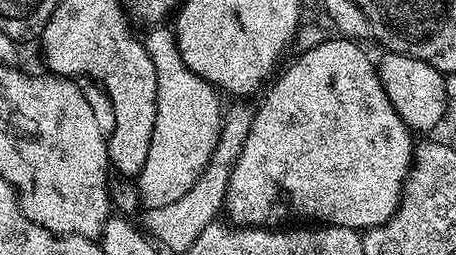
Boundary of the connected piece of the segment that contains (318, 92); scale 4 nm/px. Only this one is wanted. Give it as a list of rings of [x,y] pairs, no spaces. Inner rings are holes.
[[[324,38],[322,43],[310,47],[308,51],[296,54],[296,59],[291,64],[289,64],[290,62],[286,64],[287,72],[283,76],[280,74],[266,88],[265,94],[262,96],[262,98],[264,97],[263,104],[259,108],[257,106],[254,108],[245,149],[241,149],[241,157],[235,162],[235,167],[231,170],[229,177],[225,215],[232,224],[275,229],[291,221],[286,221],[286,219],[291,219],[296,215],[299,218],[296,220],[299,221],[314,221],[316,224],[328,227],[348,227],[362,233],[368,227],[376,227],[389,221],[389,217],[393,217],[393,213],[399,208],[399,202],[403,196],[403,182],[407,180],[407,174],[411,171],[411,161],[416,149],[416,144],[411,143],[413,131],[407,127],[405,121],[397,113],[397,109],[390,103],[390,99],[382,87],[382,81],[379,79],[376,64],[373,61],[371,64],[370,57],[359,48],[362,46],[349,39],[334,38]]]

